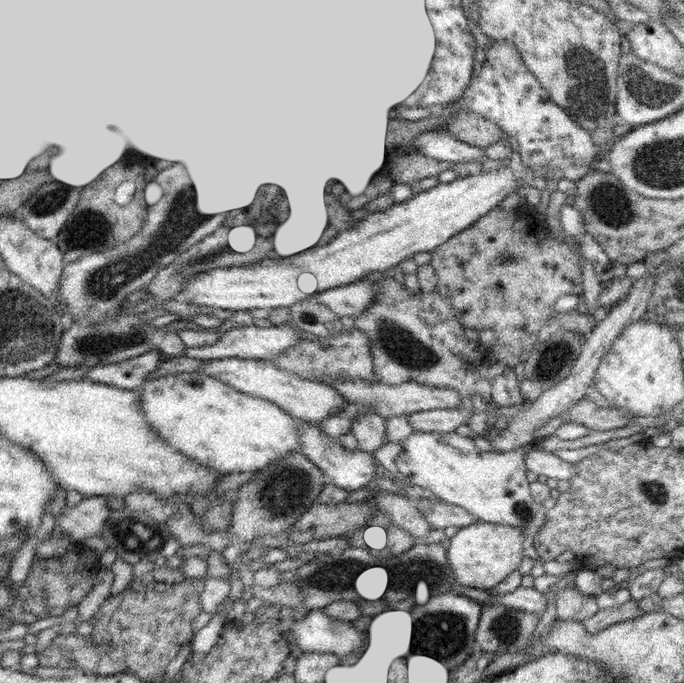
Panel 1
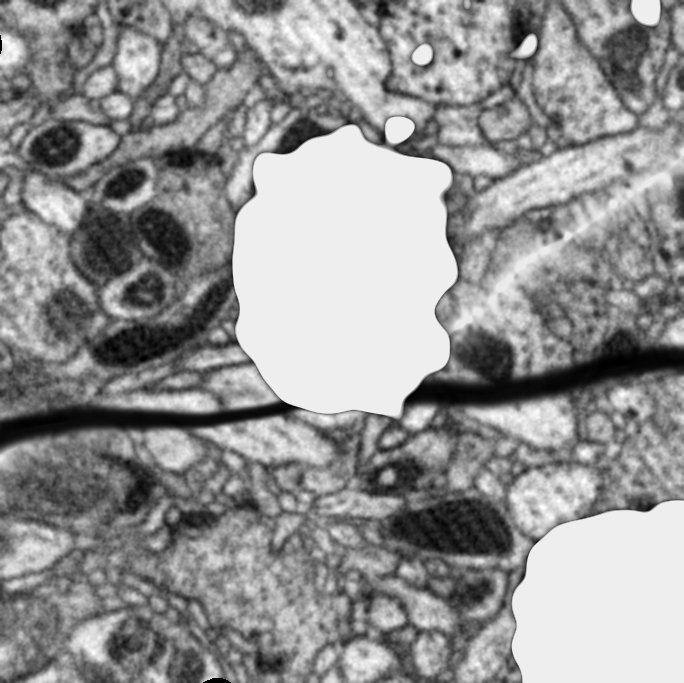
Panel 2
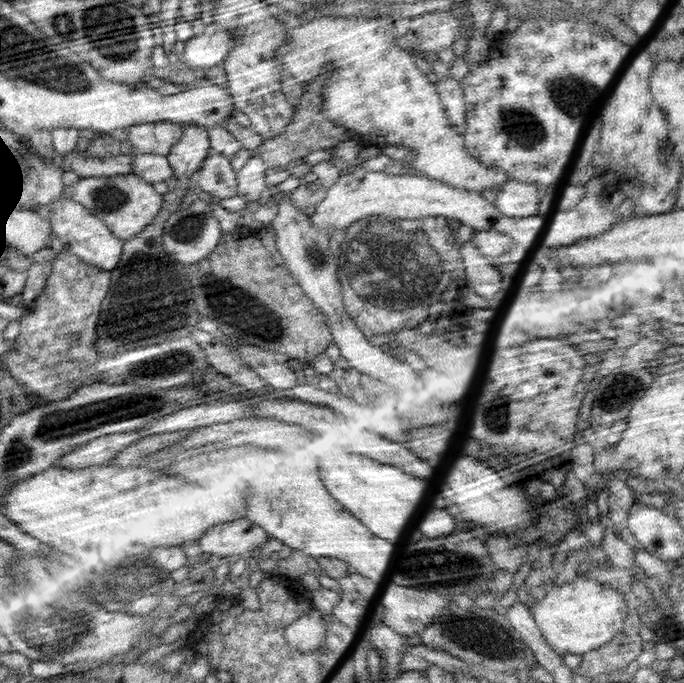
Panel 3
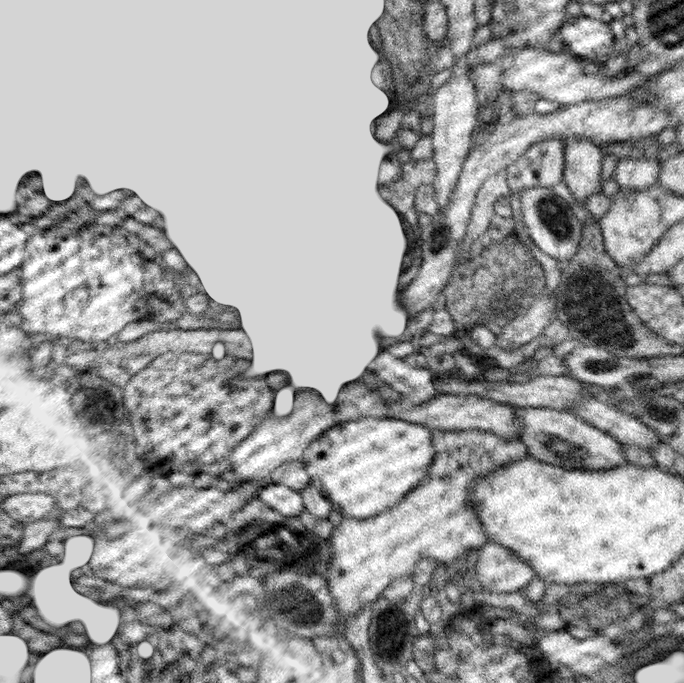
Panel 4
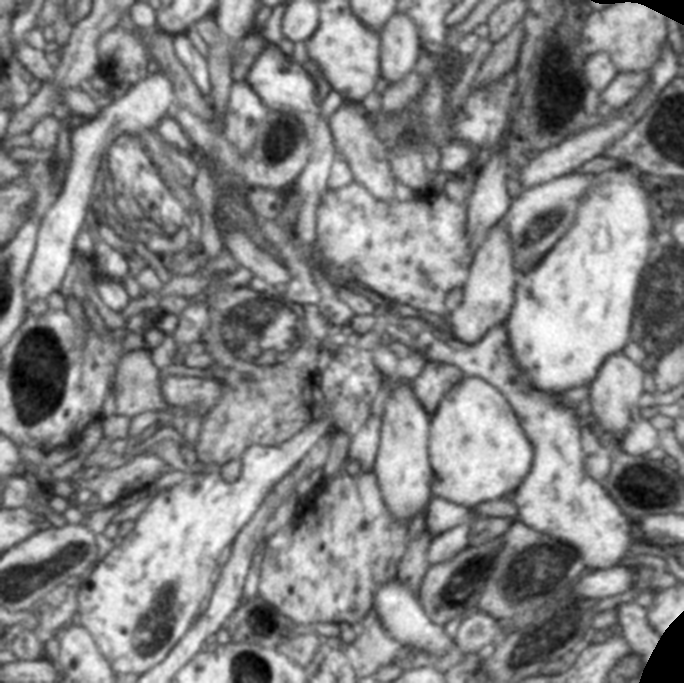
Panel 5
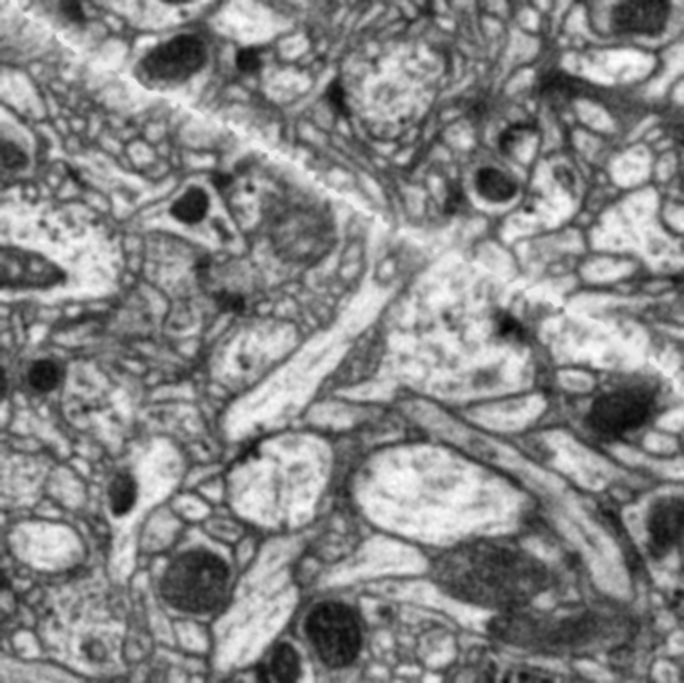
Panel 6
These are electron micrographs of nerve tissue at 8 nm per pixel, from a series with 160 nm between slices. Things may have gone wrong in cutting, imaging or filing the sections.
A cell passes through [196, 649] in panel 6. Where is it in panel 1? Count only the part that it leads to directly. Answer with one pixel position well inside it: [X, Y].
[313, 670]

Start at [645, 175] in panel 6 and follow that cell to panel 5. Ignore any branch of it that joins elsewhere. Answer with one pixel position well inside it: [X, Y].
[302, 18]

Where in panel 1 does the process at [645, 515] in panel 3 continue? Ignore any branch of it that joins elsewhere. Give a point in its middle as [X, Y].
[544, 463]

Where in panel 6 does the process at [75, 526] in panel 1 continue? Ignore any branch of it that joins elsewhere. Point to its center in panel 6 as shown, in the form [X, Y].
[382, 556]

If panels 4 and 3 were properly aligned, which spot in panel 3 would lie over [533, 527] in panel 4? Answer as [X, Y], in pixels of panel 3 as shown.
[229, 510]

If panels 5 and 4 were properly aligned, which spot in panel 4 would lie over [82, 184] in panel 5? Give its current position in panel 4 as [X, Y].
[387, 26]

